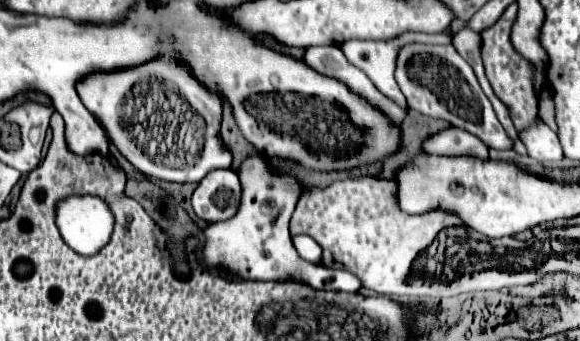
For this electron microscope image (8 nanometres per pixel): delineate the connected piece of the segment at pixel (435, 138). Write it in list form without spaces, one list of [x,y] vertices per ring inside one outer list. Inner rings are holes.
[[[448,126],[444,130],[438,130],[436,134],[428,136],[422,142],[422,148],[432,154],[442,154],[442,156],[458,156],[458,154],[472,154],[480,158],[488,158],[488,148],[484,142],[480,142],[476,136],[470,132],[464,132],[462,128]]]

